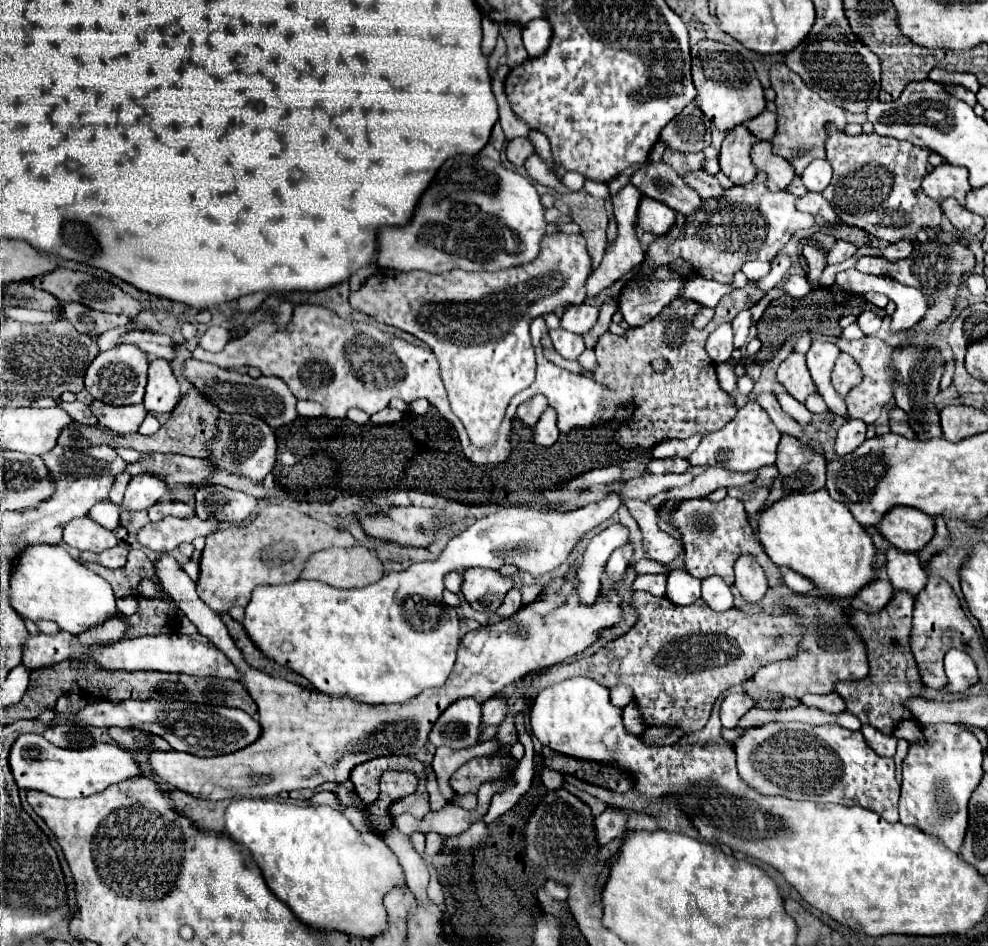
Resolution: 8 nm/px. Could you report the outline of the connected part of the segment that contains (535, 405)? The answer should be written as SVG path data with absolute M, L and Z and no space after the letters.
M536 395L536 397L528 399L526 403L522 403L522 405L518 407L518 417L520 417L526 425L534 427L536 421L540 419L540 415L546 411L546 407L548 407L548 401L546 401L542 395Z

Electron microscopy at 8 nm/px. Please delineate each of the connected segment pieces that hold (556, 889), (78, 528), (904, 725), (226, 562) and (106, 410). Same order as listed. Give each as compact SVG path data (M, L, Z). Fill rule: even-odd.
M546 879L546 885L544 885L546 893L558 901L564 901L568 897L568 889L564 889L562 883L556 883L554 879Z
M90 517L70 521L64 527L64 541L78 551L92 551L92 553L102 553L104 549L110 549L118 543L114 533L110 533Z
M904 719L894 727L894 737L898 739L906 739L906 741L924 741L924 735L920 731L920 725L916 725L914 719Z
M270 505L262 509L248 525L218 529L216 533L206 537L206 549L202 551L200 559L200 577L196 583L196 591L200 599L216 613L226 613L230 607L236 605L246 607L250 601L250 593L256 585L278 585L296 581L312 553L334 545L364 545L368 549L376 549L378 539L366 539L362 543L354 539L348 531L330 527L296 509Z
M92 401L88 407L94 413L94 417L98 419L98 425L102 425L114 433L120 433L120 435L138 431L140 423L148 415L148 411L144 409L142 403L116 407L116 405L108 405L104 401Z

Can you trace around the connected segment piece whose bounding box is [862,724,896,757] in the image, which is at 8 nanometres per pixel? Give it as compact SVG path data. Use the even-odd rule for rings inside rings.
M865 724L864 735L866 743L880 755L880 757L894 757L896 753L896 739L892 735L884 735L878 729Z

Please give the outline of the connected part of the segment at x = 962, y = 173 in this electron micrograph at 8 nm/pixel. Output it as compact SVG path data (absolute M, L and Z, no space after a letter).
M950 163L936 165L922 179L922 189L928 193L928 197L932 197L940 203L948 197L954 197L960 205L964 205L964 197L972 189L968 183L968 169L956 167Z

